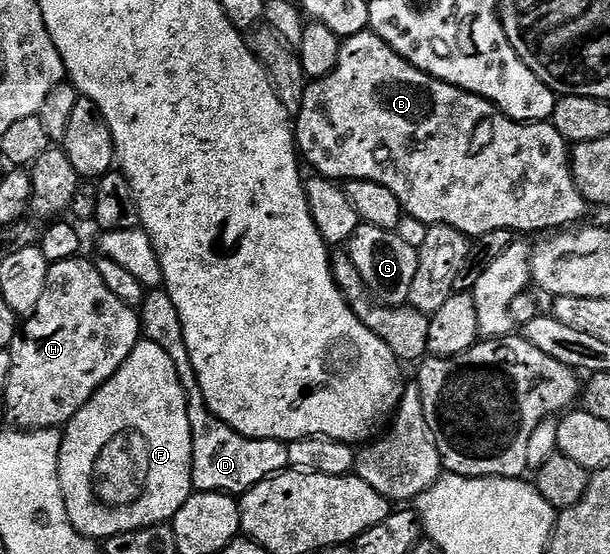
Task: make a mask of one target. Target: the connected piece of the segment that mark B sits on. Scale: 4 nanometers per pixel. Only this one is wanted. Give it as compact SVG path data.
M372 29L359 32L355 36L344 39L341 44L341 51L339 52L339 64L335 64L335 68L329 73L326 78L318 78L310 81L305 88L305 95L303 96L303 104L301 110L295 115L295 141L300 154L300 157L304 159L306 163L310 162L314 166L316 173L323 178L332 178L334 180L348 180L354 178L355 180L375 180L375 184L383 184L383 188L387 188L391 192L395 192L395 197L399 200L402 211L408 217L415 220L423 220L423 224L427 227L430 226L450 226L455 228L459 232L466 234L470 240L483 236L487 232L499 232L500 230L512 230L514 232L520 232L522 230L525 234L533 234L536 230L553 230L549 232L557 232L562 228L573 228L578 225L577 222L585 214L587 209L587 203L585 198L579 192L579 188L575 184L573 179L573 173L569 167L569 155L571 153L570 143L566 142L563 136L559 136L559 132L553 126L552 121L548 122L516 122L513 118L508 118L505 114L502 114L492 102L487 101L485 98L481 98L478 94L472 94L470 90L464 90L458 86L452 86L450 82L444 82L438 78L432 78L429 74L425 74L419 68L415 68L411 65L406 58L399 56L399 52L395 52L387 43L379 37L379 35L373 33Z

